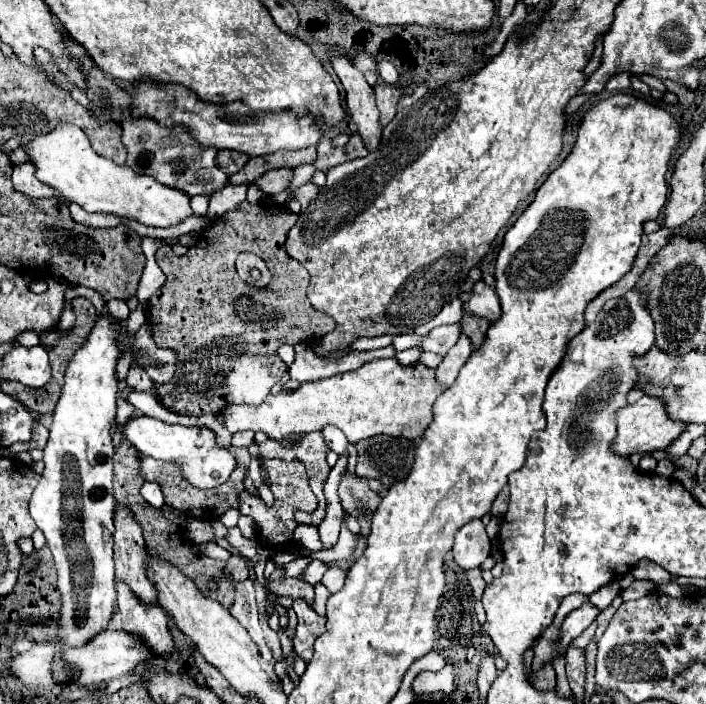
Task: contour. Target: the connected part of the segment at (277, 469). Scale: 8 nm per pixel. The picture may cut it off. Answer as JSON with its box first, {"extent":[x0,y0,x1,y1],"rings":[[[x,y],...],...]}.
{"extent":[239,460,318,550],"rings":[[[261,460],[261,468],[267,472],[267,484],[273,492],[273,506],[267,506],[263,502],[263,498],[249,494],[247,490],[241,492],[241,500],[239,500],[239,512],[253,518],[255,526],[257,526],[257,538],[261,542],[265,542],[267,546],[275,546],[281,550],[291,550],[295,548],[295,540],[293,540],[293,532],[297,528],[295,522],[295,513],[298,511],[305,511],[313,513],[318,504],[316,496],[310,489],[309,476],[305,472],[305,466],[295,460],[295,462],[285,462],[285,460]]]}

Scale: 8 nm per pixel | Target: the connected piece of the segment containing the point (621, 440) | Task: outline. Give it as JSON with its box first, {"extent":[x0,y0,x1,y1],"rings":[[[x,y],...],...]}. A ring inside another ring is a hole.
{"extent":[611,396,685,456],"rings":[[[643,396],[635,404],[629,404],[629,406],[619,408],[615,422],[617,422],[617,436],[615,436],[613,444],[611,444],[611,448],[613,448],[613,452],[623,454],[623,456],[645,454],[645,452],[651,452],[651,450],[663,450],[685,428],[681,422],[675,422],[675,420],[671,420],[667,416],[661,400],[651,398],[651,396]]]}

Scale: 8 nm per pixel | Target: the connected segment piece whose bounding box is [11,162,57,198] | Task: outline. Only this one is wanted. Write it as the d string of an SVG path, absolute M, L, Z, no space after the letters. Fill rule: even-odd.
M25 162L23 166L13 166L13 174L11 174L11 182L13 182L13 188L17 192L29 192L29 196L55 196L57 192L53 192L53 188L49 188L47 184L41 184L37 178L35 178L35 170L33 164Z

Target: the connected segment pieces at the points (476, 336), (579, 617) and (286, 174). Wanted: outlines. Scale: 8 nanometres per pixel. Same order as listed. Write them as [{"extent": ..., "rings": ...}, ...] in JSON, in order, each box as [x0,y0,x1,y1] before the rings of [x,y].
[{"extent":[461,316,489,350],"rings":[[[467,316],[467,318],[461,322],[461,326],[463,326],[463,334],[469,336],[473,350],[477,350],[477,348],[485,342],[485,336],[487,336],[485,332],[487,332],[487,328],[489,328],[487,320],[485,320],[485,318]]]},{"extent":[557,602,599,650],"rings":[[[585,602],[581,604],[577,610],[569,612],[561,624],[561,630],[559,630],[559,640],[557,640],[557,648],[559,650],[565,650],[569,646],[571,640],[575,640],[593,620],[595,616],[599,614],[599,610],[591,604],[591,602]]]},{"extent":[253,168,291,194],"rings":[[[277,168],[277,170],[269,170],[265,172],[265,176],[259,176],[253,184],[265,192],[265,194],[277,194],[281,192],[283,188],[289,186],[289,180],[291,180],[291,170],[289,168]]]}]

